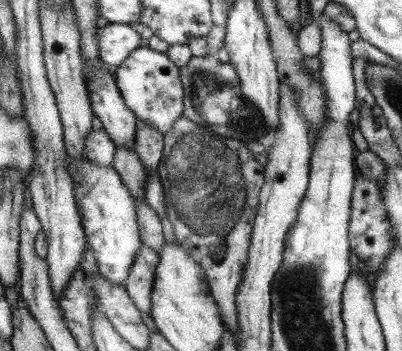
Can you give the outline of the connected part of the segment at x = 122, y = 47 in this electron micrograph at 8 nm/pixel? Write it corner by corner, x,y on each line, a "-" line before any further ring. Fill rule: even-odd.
112,23
99,29
99,56
106,65
118,67
140,47
140,34
130,24

